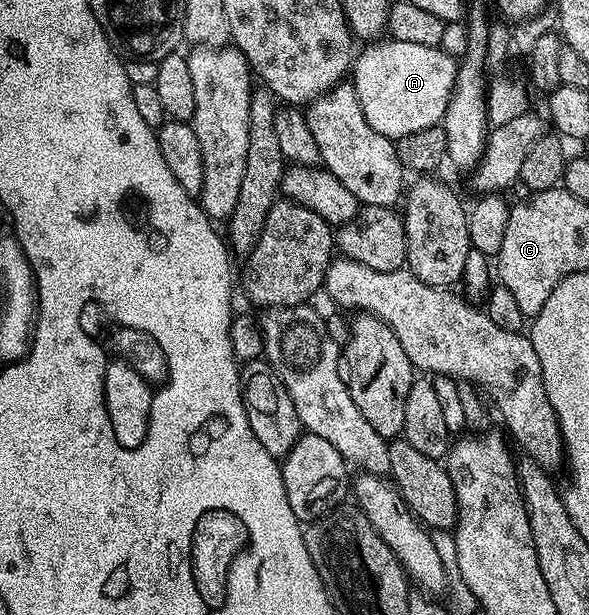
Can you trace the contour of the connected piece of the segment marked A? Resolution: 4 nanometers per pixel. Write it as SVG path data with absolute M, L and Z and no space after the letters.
M390 37L364 47L353 59L353 82L365 121L392 141L405 137L405 133L417 133L417 129L440 126L455 88L457 59L440 46L412 45Z

